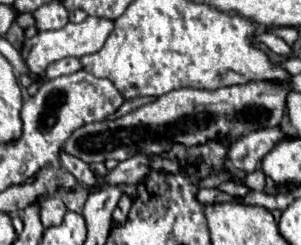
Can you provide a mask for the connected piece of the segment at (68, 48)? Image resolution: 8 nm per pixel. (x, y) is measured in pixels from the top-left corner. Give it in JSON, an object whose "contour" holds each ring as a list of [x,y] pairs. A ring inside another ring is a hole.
{"contour":[[[89,16],[85,22],[81,24],[73,24],[69,22],[67,26],[63,26],[61,30],[49,30],[49,32],[37,32],[33,38],[25,38],[23,48],[21,48],[21,56],[29,68],[31,74],[35,74],[37,78],[45,78],[45,70],[49,64],[67,58],[67,56],[75,56],[75,58],[83,58],[87,54],[95,54],[107,40],[107,36],[111,34],[113,22],[111,20],[103,20],[97,16]]]}

